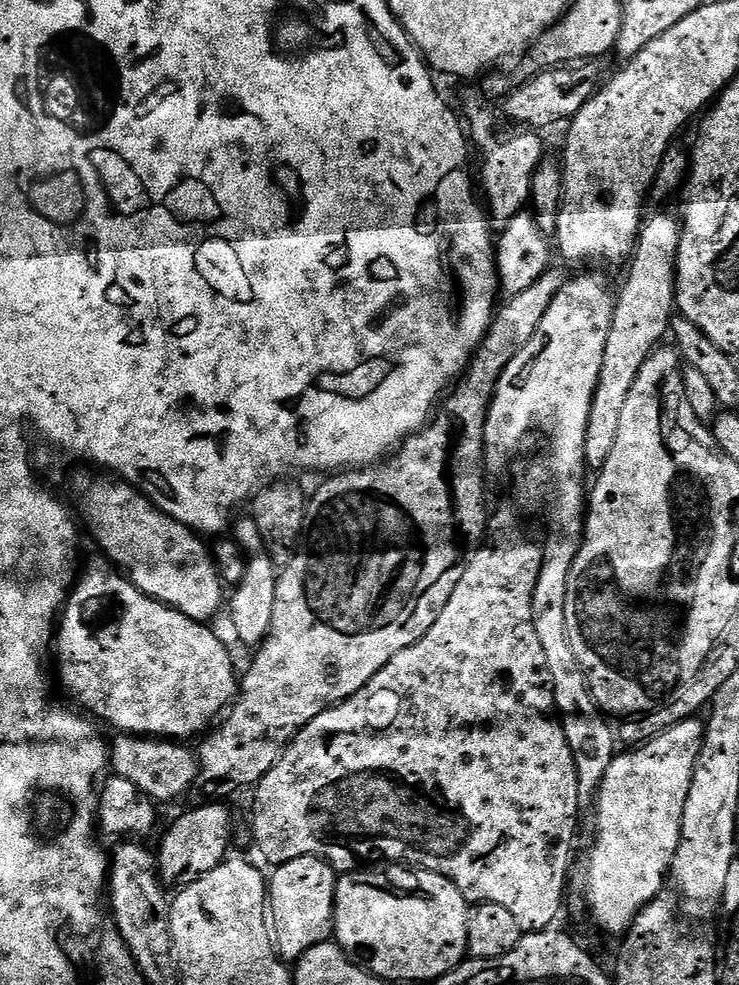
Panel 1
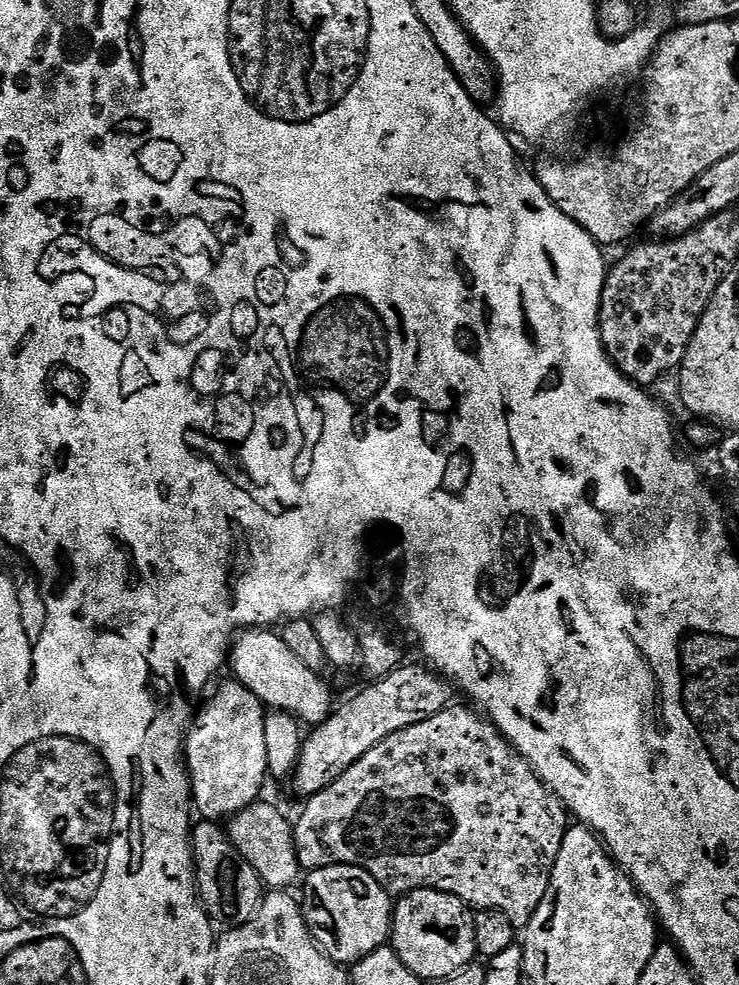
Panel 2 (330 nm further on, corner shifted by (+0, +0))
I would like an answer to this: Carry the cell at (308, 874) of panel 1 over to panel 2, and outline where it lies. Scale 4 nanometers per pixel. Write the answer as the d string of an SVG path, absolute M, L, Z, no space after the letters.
M324 864L320 868L311 869L303 881L303 888L304 920L308 924L308 929L312 931L313 938L316 939L316 945L336 964L341 966L357 964L359 960L366 958L366 954L389 943L392 934L393 897L357 864Z

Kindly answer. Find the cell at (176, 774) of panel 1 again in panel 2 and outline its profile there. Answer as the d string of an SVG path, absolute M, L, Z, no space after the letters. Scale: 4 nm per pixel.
M264 803L251 804L237 816L231 817L226 831L240 856L246 858L246 862L250 862L254 870L258 870L258 878L263 884L272 890L288 890L293 887L291 884L299 885L302 880L302 869L298 862L292 833L294 824L291 819L287 820L274 805Z

